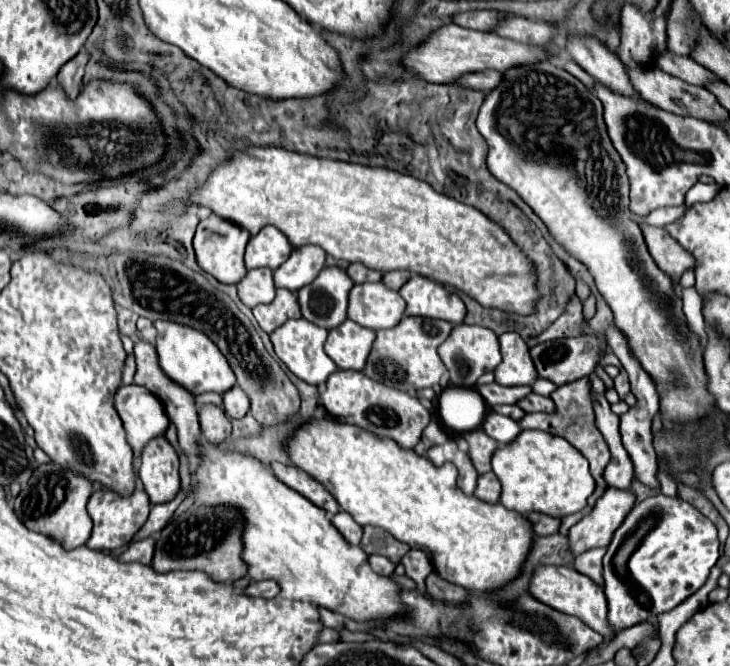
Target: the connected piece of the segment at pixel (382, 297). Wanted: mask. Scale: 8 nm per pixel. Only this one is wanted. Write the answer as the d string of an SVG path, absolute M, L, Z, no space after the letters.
M362 282L350 290L348 318L364 328L394 328L402 320L404 310L404 298L382 282Z

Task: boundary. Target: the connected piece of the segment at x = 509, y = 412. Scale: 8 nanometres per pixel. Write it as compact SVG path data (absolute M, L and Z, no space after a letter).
M514 404L514 406L494 406L492 408L494 412L498 412L498 414L504 414L504 416L508 416L508 418L514 418L516 422L520 422L520 418L524 416L524 412Z

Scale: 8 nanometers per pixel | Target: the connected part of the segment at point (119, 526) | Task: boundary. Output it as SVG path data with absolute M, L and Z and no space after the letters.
M136 488L132 496L118 496L116 492L110 490L94 490L88 500L88 514L94 526L86 546L92 550L118 550L126 546L148 520L148 512L150 512L150 500L142 488Z

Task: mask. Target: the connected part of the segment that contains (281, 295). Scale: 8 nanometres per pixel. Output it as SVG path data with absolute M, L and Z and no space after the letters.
M284 288L276 290L276 298L270 304L260 304L252 312L258 326L268 334L274 332L278 326L282 326L290 318L302 318L296 294Z

